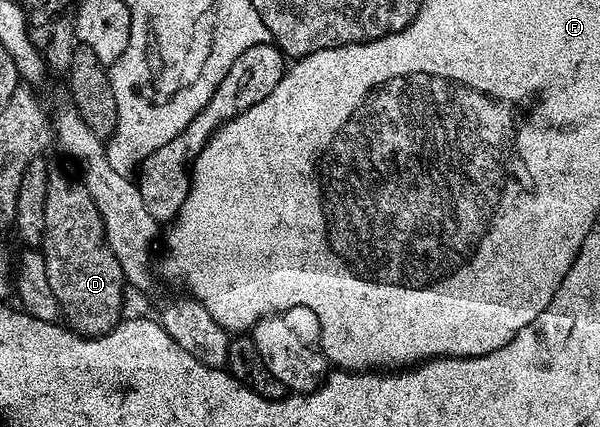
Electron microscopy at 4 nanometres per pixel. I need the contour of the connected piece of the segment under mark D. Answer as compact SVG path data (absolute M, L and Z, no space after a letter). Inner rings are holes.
M51 169L47 176L47 200L43 208L44 230L40 251L44 260L44 271L52 295L56 296L61 310L61 321L67 329L83 338L100 338L123 321L122 286L123 274L120 261L112 254L106 243L105 226L101 222L100 212L92 202L88 189L77 177L65 174L62 170Z

